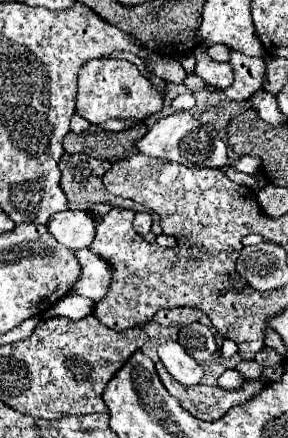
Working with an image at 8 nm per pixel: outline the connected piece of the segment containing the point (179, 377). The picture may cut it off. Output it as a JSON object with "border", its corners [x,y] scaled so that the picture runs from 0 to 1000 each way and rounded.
{"border":[[[576,774],[549,788],[549,815],[583,852],[632,879],[688,879],[708,847],[701,838],[625,792],[611,774]]]}

